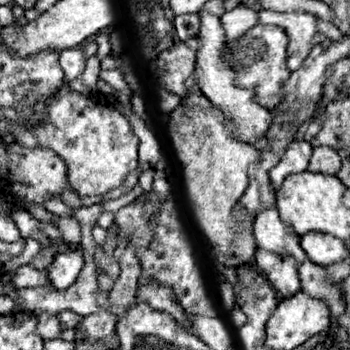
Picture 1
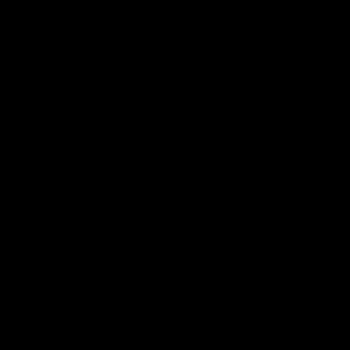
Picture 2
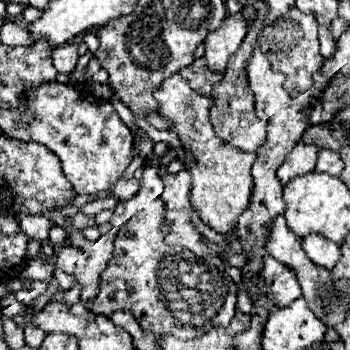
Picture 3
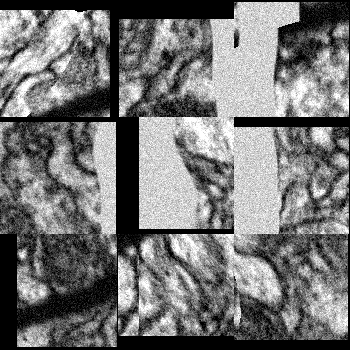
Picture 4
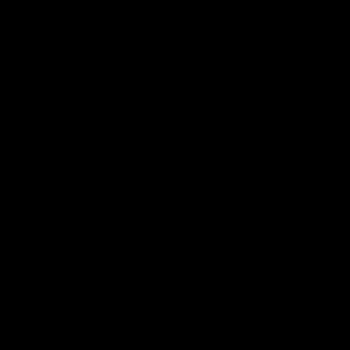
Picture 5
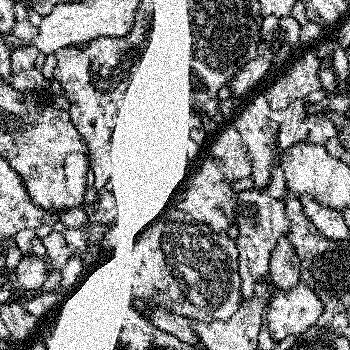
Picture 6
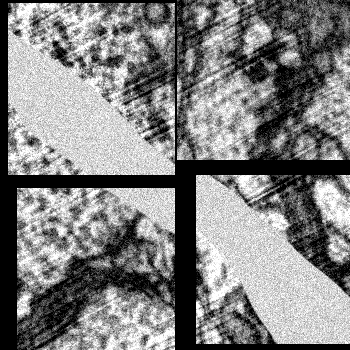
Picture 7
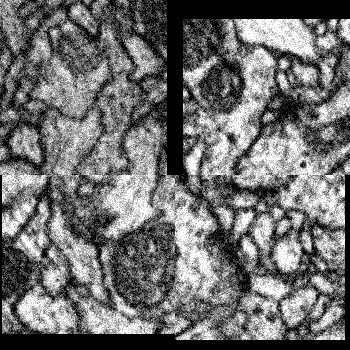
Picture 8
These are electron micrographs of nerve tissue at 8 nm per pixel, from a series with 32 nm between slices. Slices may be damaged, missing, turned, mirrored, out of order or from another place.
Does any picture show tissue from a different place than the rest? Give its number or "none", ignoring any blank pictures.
7

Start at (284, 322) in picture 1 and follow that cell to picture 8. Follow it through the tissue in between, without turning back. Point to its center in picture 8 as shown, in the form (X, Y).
(57, 318)

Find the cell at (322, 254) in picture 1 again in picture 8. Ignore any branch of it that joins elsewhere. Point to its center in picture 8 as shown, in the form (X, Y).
(12, 219)

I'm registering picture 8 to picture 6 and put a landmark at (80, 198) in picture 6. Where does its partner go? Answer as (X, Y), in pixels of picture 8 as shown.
(239, 180)

